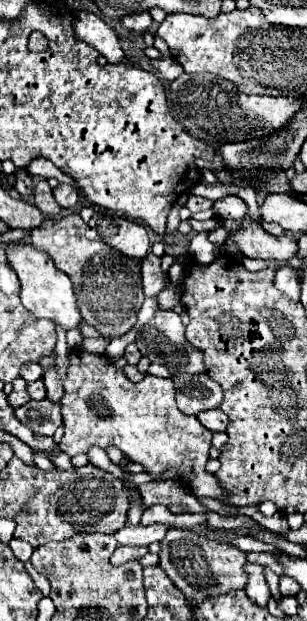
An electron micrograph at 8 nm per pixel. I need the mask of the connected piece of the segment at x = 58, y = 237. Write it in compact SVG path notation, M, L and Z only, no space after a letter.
M70 213L60 219L46 219L40 229L32 229L28 241L46 251L56 267L66 273L76 289L76 305L88 325L92 325L100 337L122 337L128 333L136 319L144 301L144 291L140 285L140 261L116 253L104 241L90 241L84 237L86 225L78 213Z

